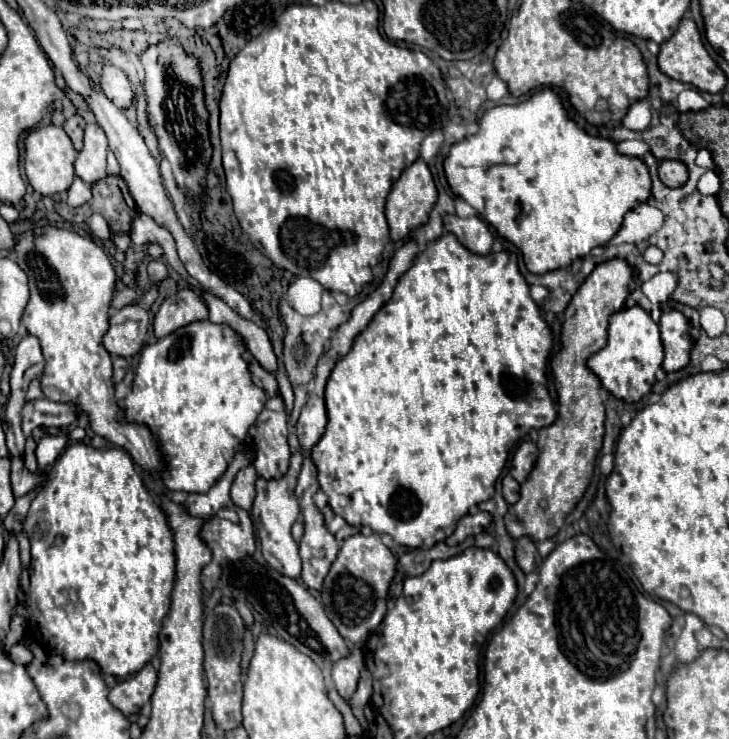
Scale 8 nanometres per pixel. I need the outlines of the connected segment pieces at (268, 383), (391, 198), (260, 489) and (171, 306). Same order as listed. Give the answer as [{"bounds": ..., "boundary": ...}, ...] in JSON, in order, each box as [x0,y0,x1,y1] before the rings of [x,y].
[{"bounds":[244,352,280,396],"boundary":[[[246,352],[246,356],[244,356],[248,362],[250,362],[250,370],[252,370],[252,374],[258,378],[258,382],[262,384],[262,388],[268,392],[268,396],[278,396],[280,394],[280,390],[278,390],[278,382],[276,382],[276,378],[270,374],[270,372],[264,372],[262,368],[260,368],[260,364],[252,358],[252,354],[250,352]]]},{"bounds":[386,158,438,242],"boundary":[[[418,158],[394,182],[394,186],[388,194],[388,200],[386,200],[386,218],[388,218],[388,226],[390,226],[390,236],[394,242],[408,238],[412,230],[416,230],[418,226],[422,226],[428,220],[428,214],[430,214],[432,206],[436,204],[436,196],[438,196],[438,192],[436,192],[430,168],[422,158]]]},{"bounds":[252,454,302,580],"boundary":[[[294,454],[290,460],[290,472],[286,472],[286,476],[282,476],[282,480],[258,478],[256,500],[254,500],[254,508],[252,508],[252,520],[260,532],[258,538],[262,542],[262,554],[266,558],[266,562],[270,564],[270,568],[274,568],[274,572],[288,576],[292,580],[298,580],[300,572],[302,572],[298,544],[294,542],[294,538],[290,534],[290,528],[300,514],[300,506],[298,506],[298,500],[294,496],[296,478],[300,474],[300,468],[302,468],[302,454]]]},{"bounds":[154,288,208,338],"boundary":[[[182,288],[174,296],[168,296],[154,316],[154,334],[164,338],[176,328],[182,328],[190,322],[208,318],[208,306],[198,292],[192,288]]]}]

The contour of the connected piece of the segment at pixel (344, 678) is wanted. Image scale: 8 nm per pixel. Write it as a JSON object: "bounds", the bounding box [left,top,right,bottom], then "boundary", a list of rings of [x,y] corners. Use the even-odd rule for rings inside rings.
{"bounds":[332,650,364,702],"boundary":[[[352,650],[352,656],[350,658],[342,658],[334,664],[332,668],[332,680],[334,680],[334,686],[338,690],[338,694],[348,702],[358,686],[358,674],[360,674],[360,668],[364,666],[364,660],[362,660],[362,652],[360,650]]]}

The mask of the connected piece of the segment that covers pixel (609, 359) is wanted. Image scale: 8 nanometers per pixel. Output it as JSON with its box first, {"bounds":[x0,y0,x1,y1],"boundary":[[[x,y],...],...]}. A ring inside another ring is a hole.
{"bounds":[588,306,664,402],"boundary":[[[642,306],[622,308],[610,318],[608,344],[588,358],[590,370],[600,378],[606,390],[626,402],[638,402],[646,396],[656,380],[656,370],[662,366],[664,350],[660,340],[660,328]]]}

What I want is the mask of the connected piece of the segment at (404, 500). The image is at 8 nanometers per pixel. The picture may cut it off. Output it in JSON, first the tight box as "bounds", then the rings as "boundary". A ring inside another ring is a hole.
{"bounds":[312,234,556,550],"boundary":[[[442,234],[438,240],[426,246],[424,252],[418,254],[414,266],[398,280],[390,302],[372,318],[366,330],[358,334],[352,350],[338,360],[334,366],[328,384],[326,384],[326,412],[328,424],[320,442],[312,450],[312,458],[318,468],[318,484],[322,492],[328,496],[330,508],[342,516],[352,526],[370,526],[376,534],[388,534],[394,542],[428,550],[436,542],[446,540],[454,528],[458,518],[468,514],[468,510],[484,500],[494,496],[494,484],[508,461],[510,446],[518,444],[522,436],[526,436],[532,428],[550,426],[556,420],[556,408],[548,394],[548,356],[552,350],[554,338],[552,330],[540,314],[538,304],[530,298],[530,286],[518,270],[518,258],[514,252],[490,252],[486,256],[478,256],[468,252],[454,234]]]}

